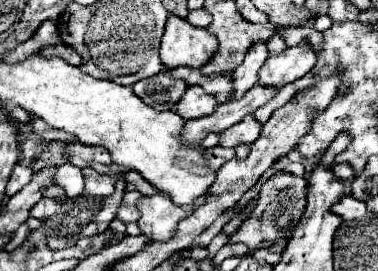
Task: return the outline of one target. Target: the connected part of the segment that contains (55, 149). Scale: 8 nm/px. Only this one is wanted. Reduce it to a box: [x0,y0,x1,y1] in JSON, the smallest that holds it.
[32,142,68,172]

